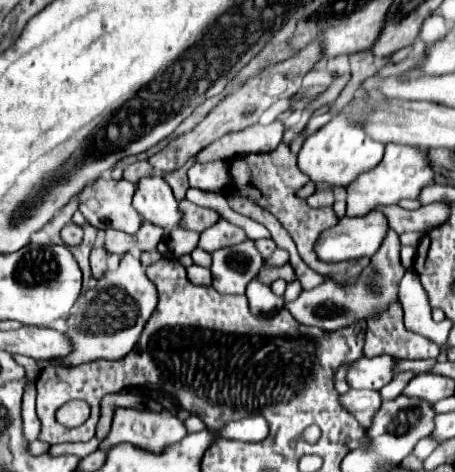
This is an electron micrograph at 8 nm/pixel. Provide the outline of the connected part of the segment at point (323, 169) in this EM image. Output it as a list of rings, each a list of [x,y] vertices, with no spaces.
[[[334,117],[322,129],[318,129],[312,137],[308,137],[298,151],[298,167],[304,175],[310,177],[312,183],[330,185],[330,187],[346,187],[350,185],[358,173],[364,173],[380,163],[384,155],[384,145],[372,141],[362,129],[360,123],[348,117]]]

